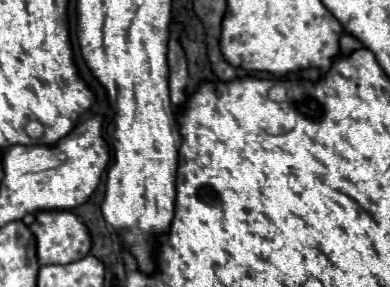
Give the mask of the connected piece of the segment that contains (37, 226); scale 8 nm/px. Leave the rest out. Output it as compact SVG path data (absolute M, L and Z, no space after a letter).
M68 210L38 212L30 230L36 236L40 264L70 264L92 248L88 226Z

